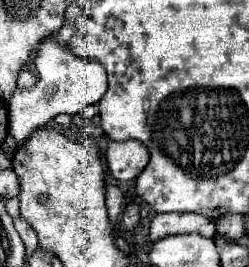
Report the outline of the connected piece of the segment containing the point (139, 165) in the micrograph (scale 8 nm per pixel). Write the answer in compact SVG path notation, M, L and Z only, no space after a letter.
M137 140L111 142L107 150L107 166L117 180L131 180L141 174L149 162L147 148Z

